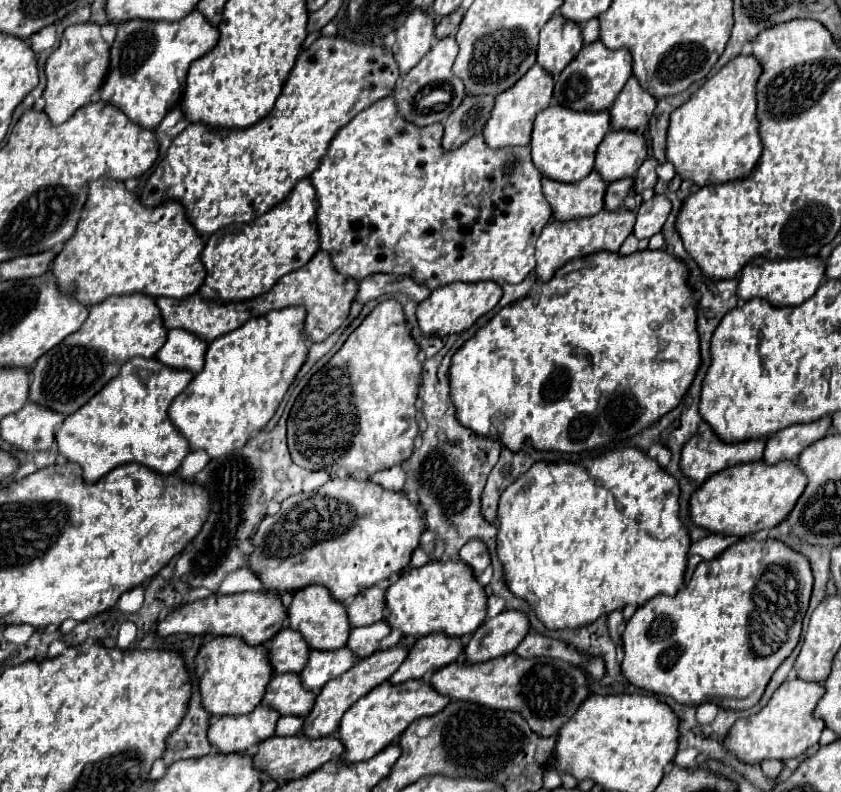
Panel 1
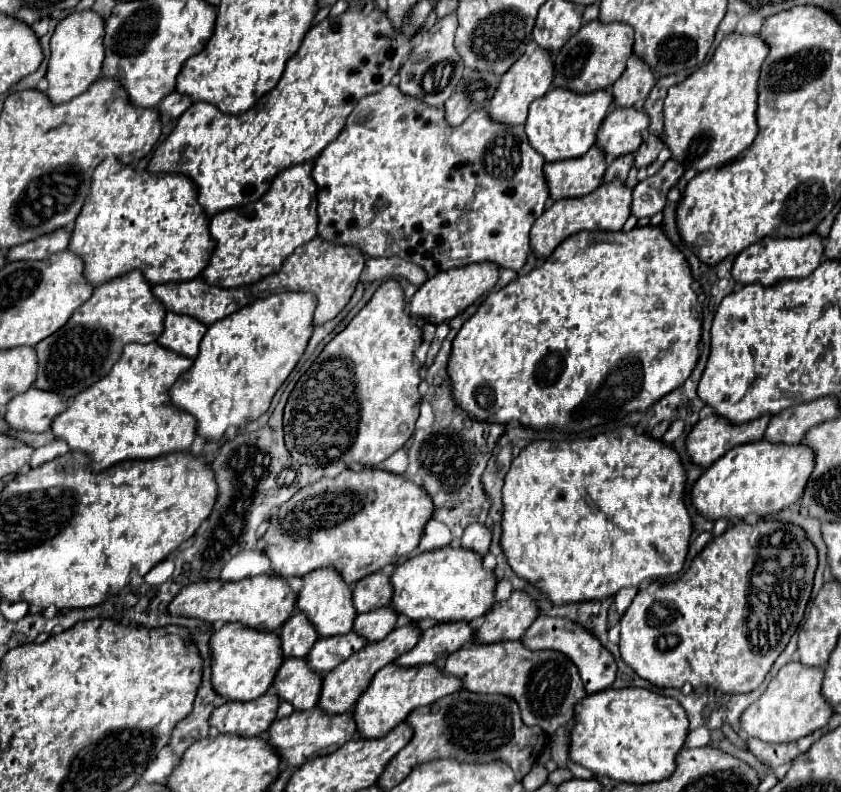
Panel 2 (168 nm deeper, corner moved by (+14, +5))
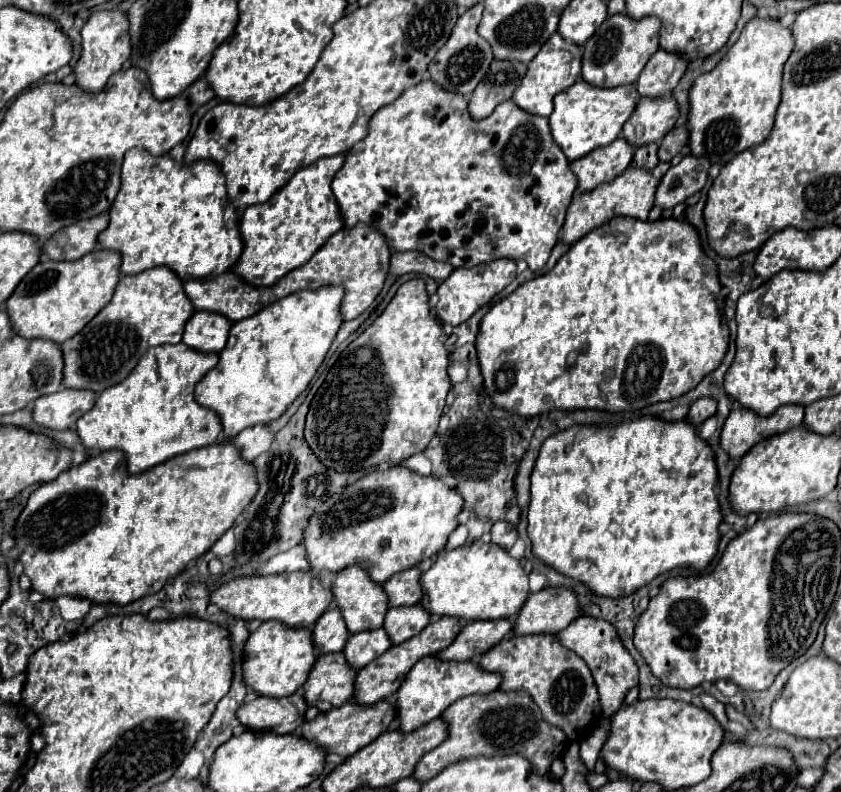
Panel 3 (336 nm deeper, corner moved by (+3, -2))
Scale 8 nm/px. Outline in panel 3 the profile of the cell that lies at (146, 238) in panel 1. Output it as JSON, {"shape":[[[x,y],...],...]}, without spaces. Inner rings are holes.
{"shape":[[[132,148],[124,156],[120,180],[120,192],[108,210],[108,228],[98,234],[98,244],[104,250],[120,252],[122,276],[166,266],[182,282],[210,280],[236,264],[242,252],[238,214],[234,206],[228,206],[224,176],[214,162],[202,160],[184,166],[168,154],[152,158],[148,152]]]}

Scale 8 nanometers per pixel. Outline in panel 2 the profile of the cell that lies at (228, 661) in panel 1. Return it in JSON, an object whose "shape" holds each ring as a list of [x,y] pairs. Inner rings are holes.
{"shape":[[[227,623],[221,629],[217,629],[209,645],[213,653],[213,689],[231,701],[251,701],[263,695],[271,687],[283,663],[281,639],[277,633],[257,631],[241,623]]]}

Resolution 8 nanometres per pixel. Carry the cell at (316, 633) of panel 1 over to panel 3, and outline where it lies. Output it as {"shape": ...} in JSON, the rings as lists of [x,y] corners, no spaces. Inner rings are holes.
{"shape":[[[348,566],[344,570],[340,570],[332,582],[332,594],[334,600],[340,608],[340,614],[346,622],[346,628],[350,634],[356,632],[366,632],[366,630],[376,630],[382,626],[384,622],[384,614],[386,614],[386,598],[384,598],[384,590],[380,584],[372,582],[368,578],[368,574],[360,568],[360,566]]]}

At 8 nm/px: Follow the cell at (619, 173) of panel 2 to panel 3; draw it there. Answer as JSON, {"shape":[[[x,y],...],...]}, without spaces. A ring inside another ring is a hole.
{"shape":[[[648,144],[648,146],[640,146],[636,152],[634,152],[634,158],[632,158],[632,168],[644,168],[644,170],[652,170],[656,164],[658,164],[658,144]]]}

